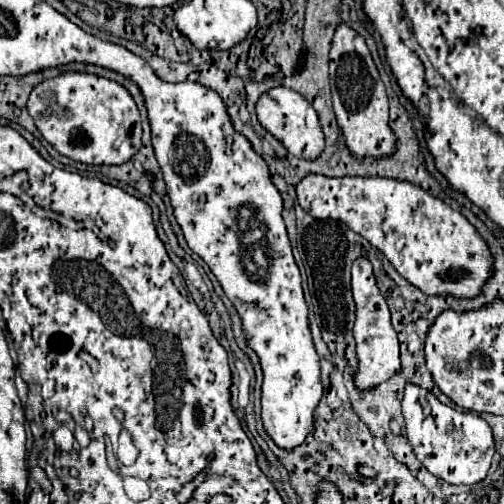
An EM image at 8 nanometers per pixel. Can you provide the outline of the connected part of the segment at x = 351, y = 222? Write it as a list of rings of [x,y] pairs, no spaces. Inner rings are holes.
[[[307,174],[297,184],[297,200],[313,218],[345,222],[353,232],[387,254],[393,268],[423,294],[477,298],[495,272],[489,244],[461,212],[447,206],[441,198],[431,196],[417,184],[391,180],[393,178],[329,178],[323,174]],[[449,268],[451,272],[447,272],[445,280],[457,280],[467,274],[467,270],[471,278],[463,278],[463,282],[443,282],[443,274]]]

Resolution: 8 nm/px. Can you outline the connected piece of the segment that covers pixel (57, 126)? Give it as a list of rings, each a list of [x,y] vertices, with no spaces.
[[[63,72],[55,78],[39,82],[27,100],[27,112],[43,138],[63,156],[83,164],[125,164],[141,148],[141,118],[133,96],[117,82],[87,74],[87,72]]]

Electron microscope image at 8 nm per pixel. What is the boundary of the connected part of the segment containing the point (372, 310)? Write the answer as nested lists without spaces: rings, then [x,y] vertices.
[[[357,258],[353,262],[351,270],[351,286],[353,286],[353,298],[355,298],[355,326],[353,326],[353,338],[357,344],[357,372],[353,376],[353,384],[359,392],[373,390],[377,384],[389,380],[395,372],[399,372],[399,341],[397,333],[391,326],[391,314],[385,304],[385,298],[379,294],[375,276],[371,270],[371,264],[367,258]]]

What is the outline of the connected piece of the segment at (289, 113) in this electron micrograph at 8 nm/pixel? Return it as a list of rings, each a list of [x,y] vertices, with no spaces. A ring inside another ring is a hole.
[[[277,86],[267,92],[263,92],[255,104],[255,112],[259,118],[259,124],[271,132],[291,154],[303,156],[303,158],[315,158],[323,152],[323,132],[319,126],[319,118],[313,110],[313,106],[295,90]]]

